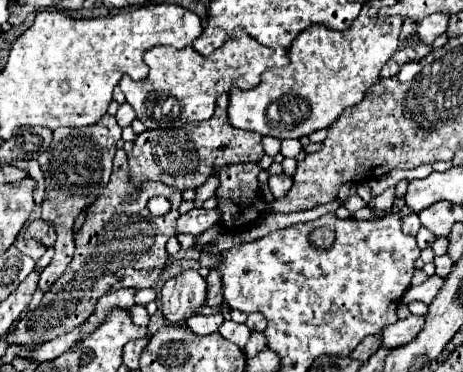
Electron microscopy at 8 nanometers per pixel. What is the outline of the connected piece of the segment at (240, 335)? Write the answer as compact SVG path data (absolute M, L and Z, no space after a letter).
M226 320L222 322L220 330L218 330L226 340L234 342L238 348L244 348L246 342L248 342L248 336L250 336L250 330L246 324L236 324L232 320Z

